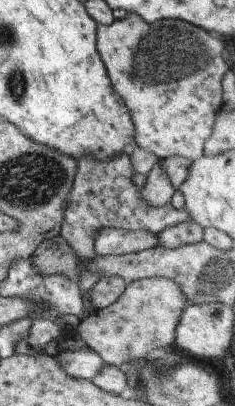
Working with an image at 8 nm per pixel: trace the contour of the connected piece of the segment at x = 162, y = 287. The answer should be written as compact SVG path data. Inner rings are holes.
M149 277L129 283L117 302L83 319L76 331L102 357L104 364L121 368L124 363L143 362L153 350L173 348L187 306L186 294L173 279Z

